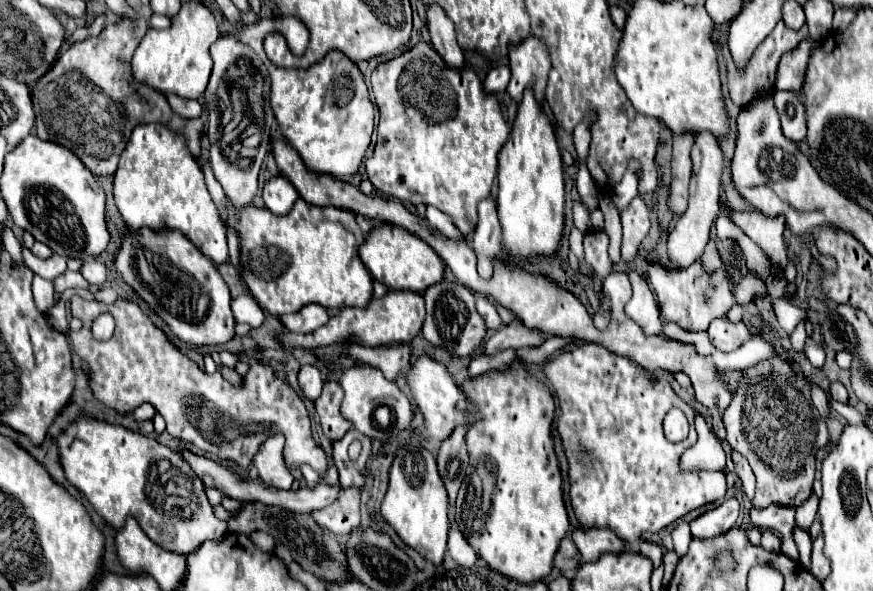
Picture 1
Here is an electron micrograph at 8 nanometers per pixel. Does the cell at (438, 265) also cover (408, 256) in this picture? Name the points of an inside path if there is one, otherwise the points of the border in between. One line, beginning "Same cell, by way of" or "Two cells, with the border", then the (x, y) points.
Same cell, by way of (423, 258)

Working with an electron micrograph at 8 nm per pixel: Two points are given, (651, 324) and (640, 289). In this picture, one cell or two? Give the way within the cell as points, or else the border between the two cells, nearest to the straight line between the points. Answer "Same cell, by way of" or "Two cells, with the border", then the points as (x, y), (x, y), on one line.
Same cell, by way of (642, 307)

